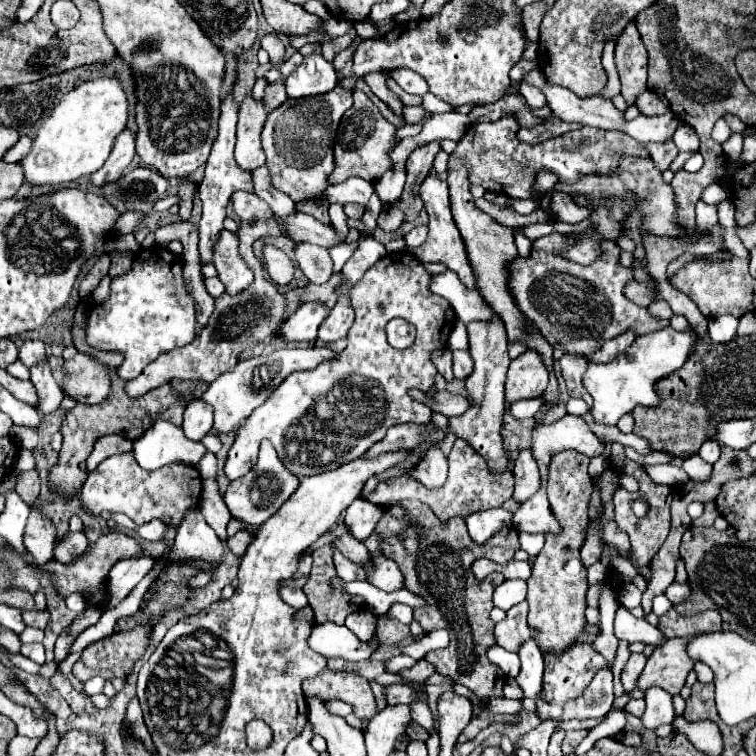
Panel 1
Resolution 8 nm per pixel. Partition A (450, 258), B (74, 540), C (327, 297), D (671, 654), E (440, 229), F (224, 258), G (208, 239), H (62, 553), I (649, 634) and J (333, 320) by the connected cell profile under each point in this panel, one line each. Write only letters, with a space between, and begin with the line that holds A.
A E
B H
C
D
F
G
I
J

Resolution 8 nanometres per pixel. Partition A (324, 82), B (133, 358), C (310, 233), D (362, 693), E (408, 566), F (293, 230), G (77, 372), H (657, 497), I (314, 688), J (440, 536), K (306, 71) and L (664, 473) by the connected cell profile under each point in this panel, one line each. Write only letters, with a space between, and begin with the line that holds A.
A K
B
C F
D I
E J
G
H
L

